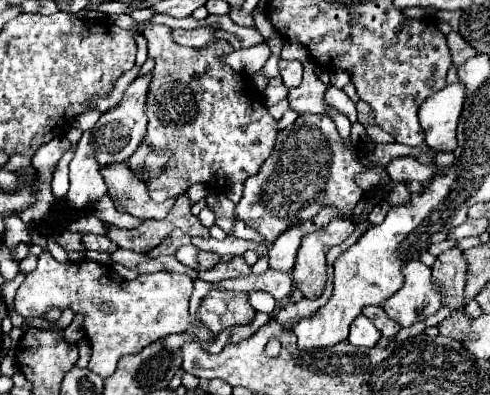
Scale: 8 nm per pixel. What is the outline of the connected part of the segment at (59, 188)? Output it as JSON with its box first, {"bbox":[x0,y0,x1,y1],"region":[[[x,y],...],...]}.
{"bbox":[52,145,76,197],"region":[[[72,145],[60,159],[60,163],[56,165],[56,171],[54,171],[54,179],[52,179],[52,193],[54,197],[64,197],[68,193],[68,163],[72,159],[75,151],[76,145]]]}

